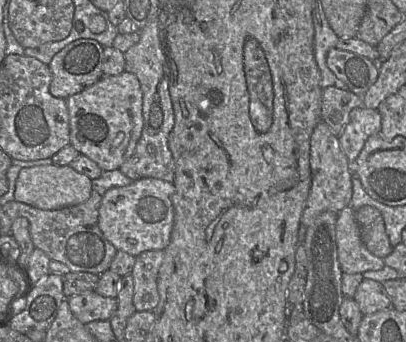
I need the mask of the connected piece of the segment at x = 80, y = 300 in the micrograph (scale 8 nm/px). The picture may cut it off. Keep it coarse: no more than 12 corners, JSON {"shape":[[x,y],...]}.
{"shape":[[95,290],[65,298],[83,324],[110,320],[116,297]]}

